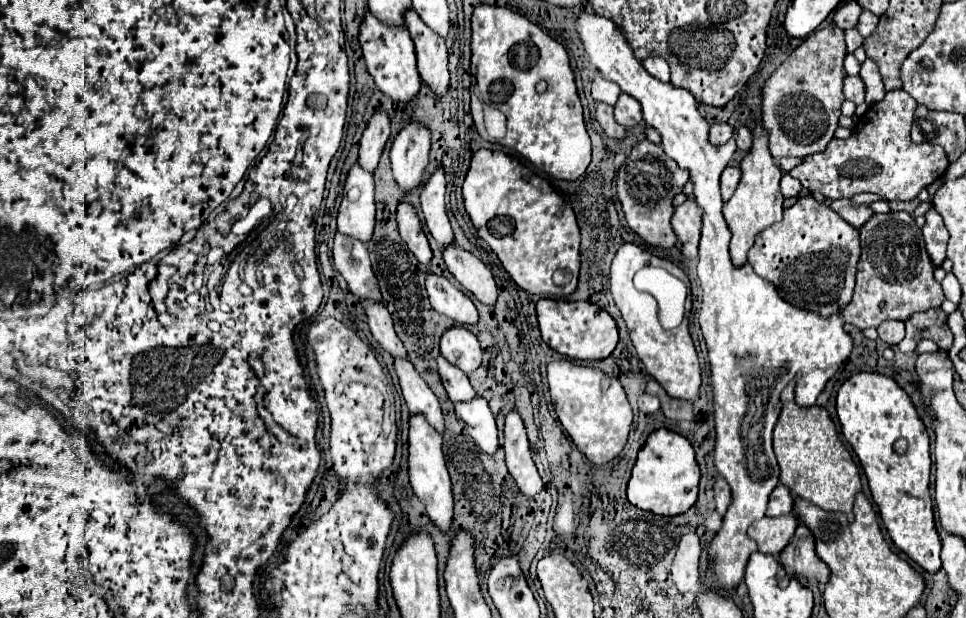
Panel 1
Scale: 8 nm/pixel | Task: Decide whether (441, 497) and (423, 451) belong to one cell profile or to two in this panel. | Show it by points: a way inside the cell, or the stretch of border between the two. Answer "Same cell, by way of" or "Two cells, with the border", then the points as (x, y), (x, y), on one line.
Same cell, by way of (441, 492)

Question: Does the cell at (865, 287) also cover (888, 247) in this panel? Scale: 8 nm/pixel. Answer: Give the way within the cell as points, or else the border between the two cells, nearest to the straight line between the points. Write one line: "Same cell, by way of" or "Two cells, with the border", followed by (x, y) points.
Same cell, by way of (864, 281), (871, 273)

